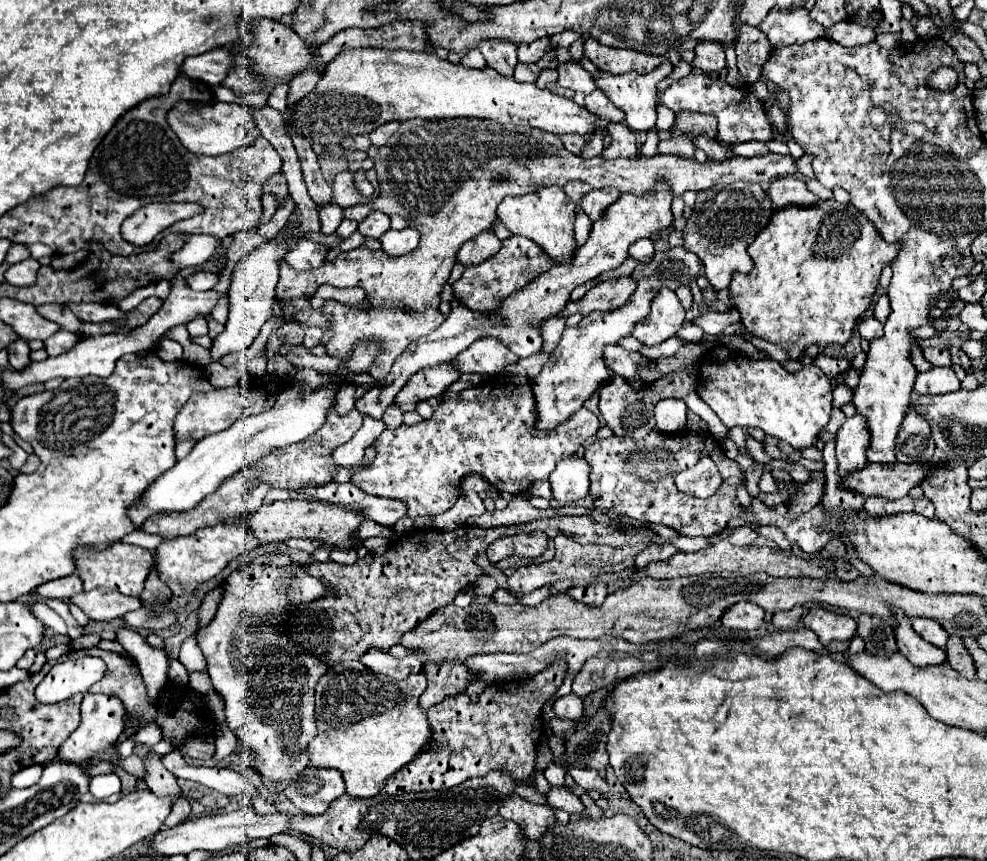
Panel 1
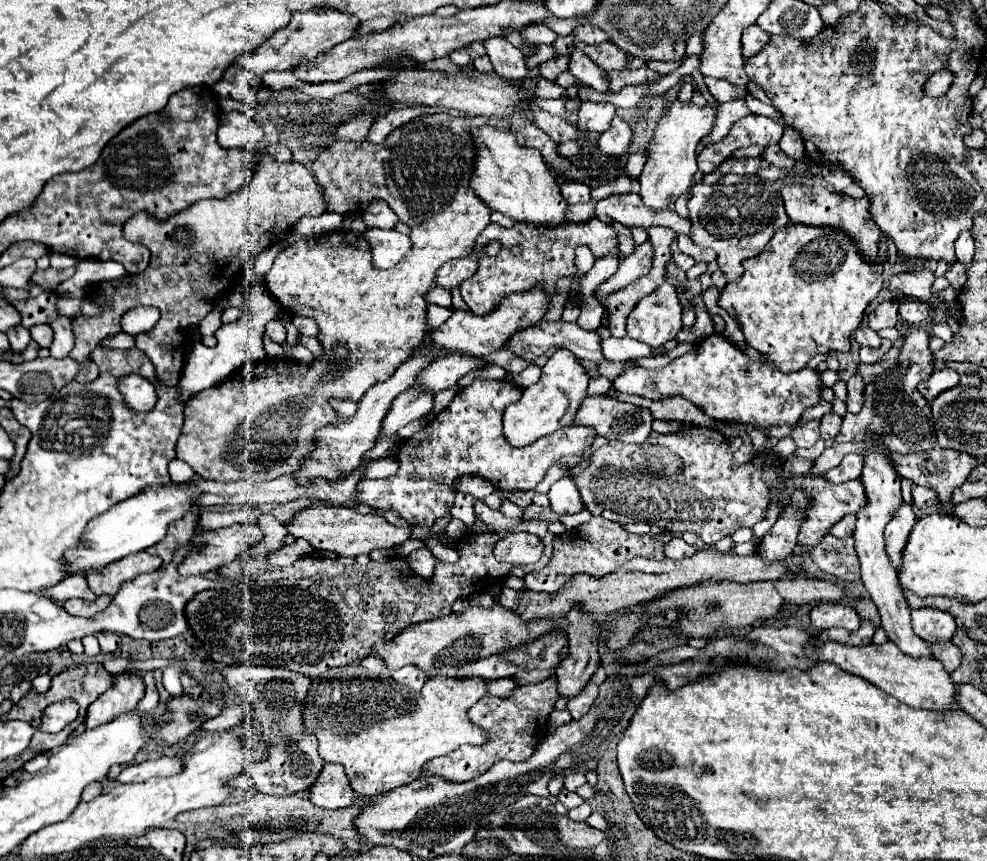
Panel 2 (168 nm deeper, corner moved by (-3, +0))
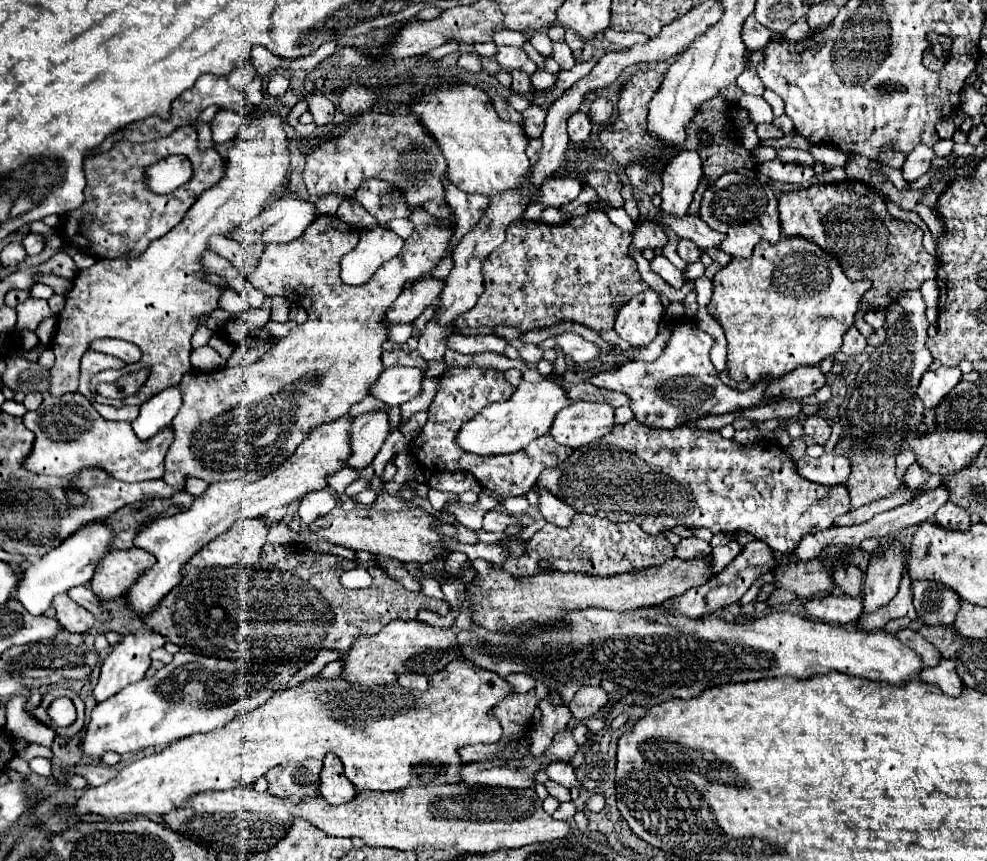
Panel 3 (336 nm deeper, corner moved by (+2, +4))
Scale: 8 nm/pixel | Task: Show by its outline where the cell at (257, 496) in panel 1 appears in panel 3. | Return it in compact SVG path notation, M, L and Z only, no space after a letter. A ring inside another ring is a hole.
M240 520L224 536L218 536L198 554L194 554L190 564L198 568L232 564L252 566L260 558L260 550L266 544L266 536L268 526L260 520Z

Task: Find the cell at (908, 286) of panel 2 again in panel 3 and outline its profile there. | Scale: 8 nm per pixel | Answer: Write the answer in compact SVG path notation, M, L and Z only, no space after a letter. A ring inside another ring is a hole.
M818 182L804 190L784 192L778 198L778 212L786 236L804 236L840 258L848 278L872 280L870 296L862 298L866 310L886 308L902 292L918 290L924 280L936 276L938 262L922 246L924 232L912 222L892 218L886 210L886 200L864 182Z

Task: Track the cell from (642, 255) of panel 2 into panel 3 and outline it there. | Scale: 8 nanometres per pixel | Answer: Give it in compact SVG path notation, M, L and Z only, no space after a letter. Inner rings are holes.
M640 220L640 224L636 226L634 234L632 234L632 246L642 252L646 248L658 248L664 246L668 242L666 232L660 228L660 224L650 222L650 220Z

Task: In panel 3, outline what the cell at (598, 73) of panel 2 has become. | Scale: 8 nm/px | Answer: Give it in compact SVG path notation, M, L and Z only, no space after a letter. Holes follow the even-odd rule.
M554 42L552 58L562 66L562 70L572 70L576 66L576 58L566 42Z

